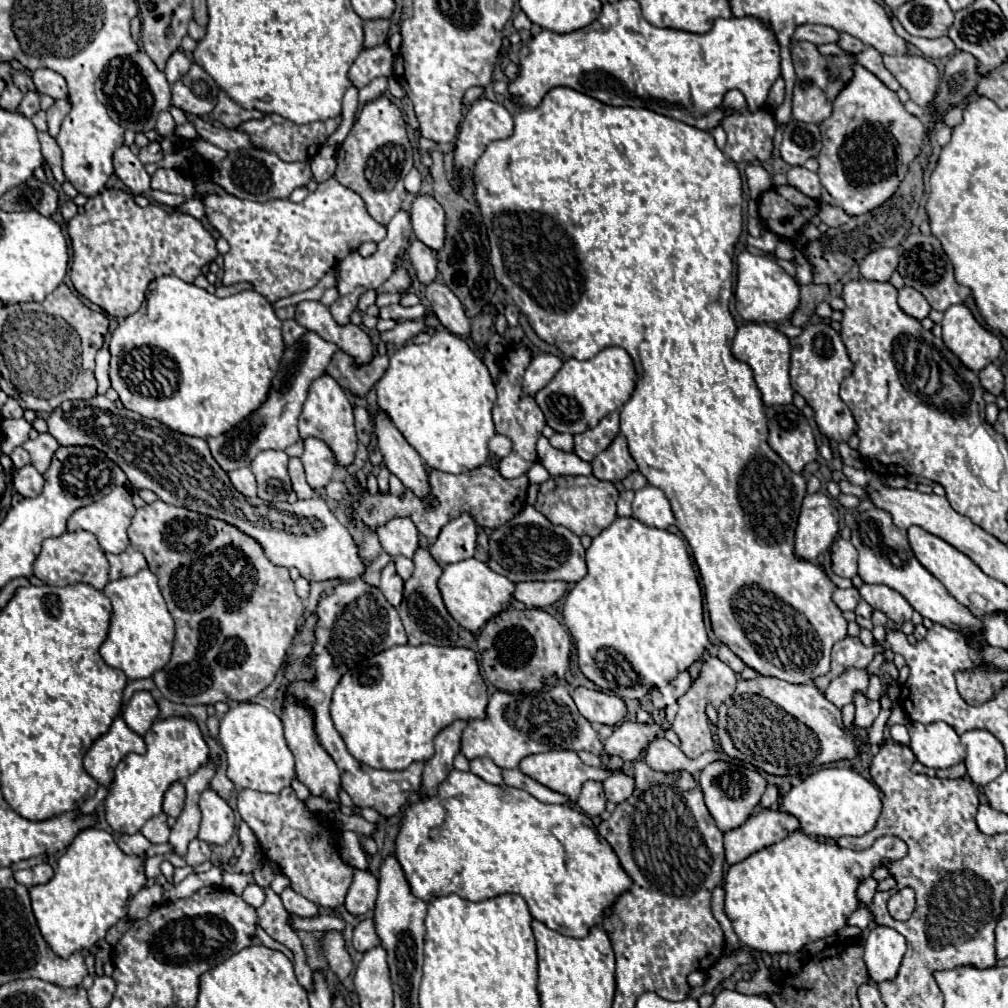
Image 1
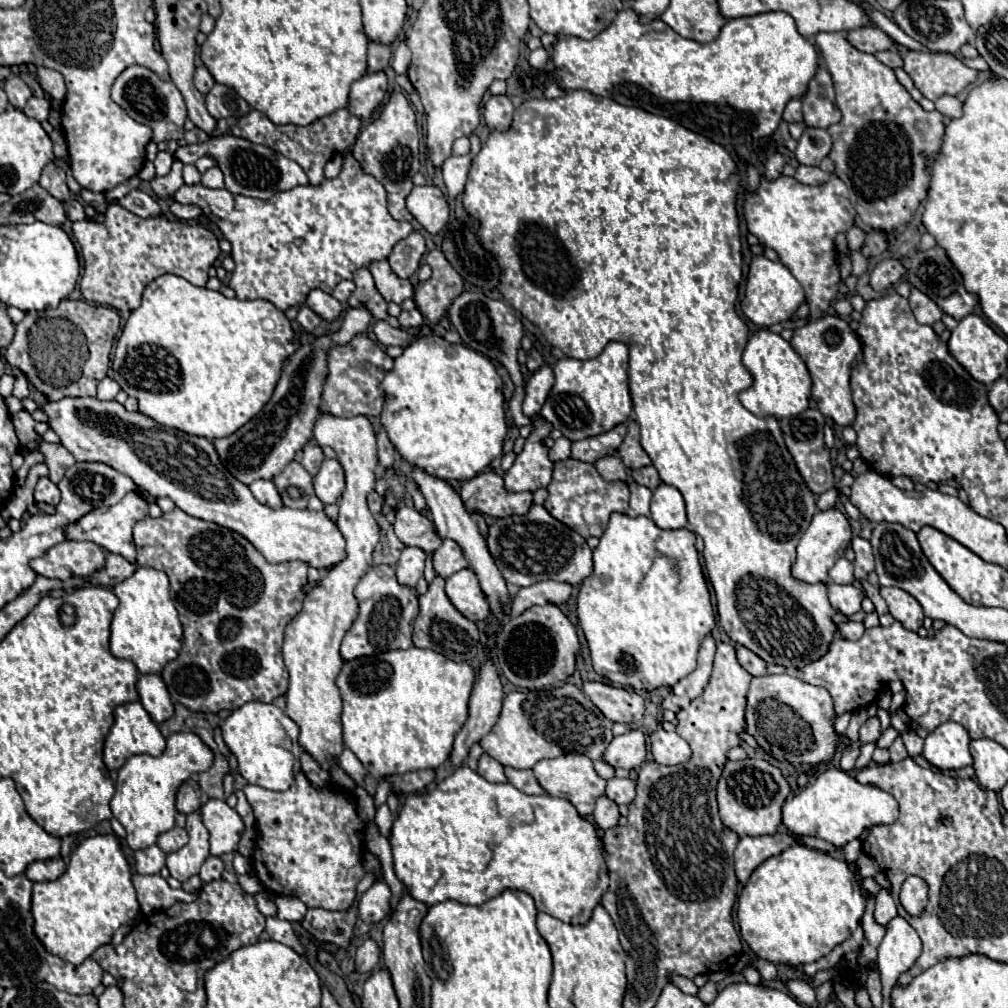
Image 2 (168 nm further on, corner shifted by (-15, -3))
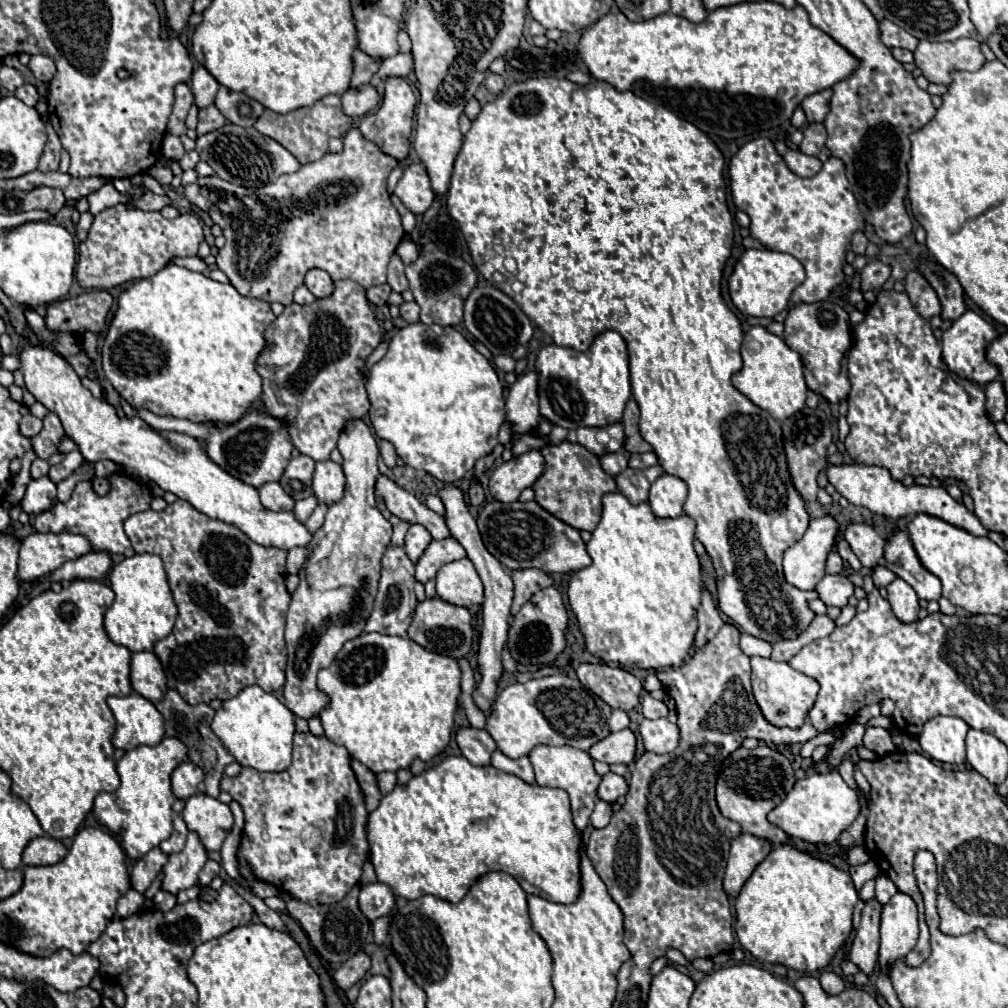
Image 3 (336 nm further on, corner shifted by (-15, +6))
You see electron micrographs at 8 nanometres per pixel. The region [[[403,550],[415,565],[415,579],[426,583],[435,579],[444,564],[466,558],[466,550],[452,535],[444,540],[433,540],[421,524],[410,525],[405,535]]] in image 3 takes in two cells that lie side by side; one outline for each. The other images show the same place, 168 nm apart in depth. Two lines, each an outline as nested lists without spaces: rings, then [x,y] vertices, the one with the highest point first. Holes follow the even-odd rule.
[[[421,524],[410,525],[405,535],[403,550],[410,561],[415,565],[420,560],[421,554],[432,542],[432,536]]]
[[[452,535],[444,540],[432,540],[428,548],[421,554],[420,560],[415,564],[415,579],[426,583],[427,580],[435,579],[436,574],[444,564],[456,562],[466,558],[466,550]]]

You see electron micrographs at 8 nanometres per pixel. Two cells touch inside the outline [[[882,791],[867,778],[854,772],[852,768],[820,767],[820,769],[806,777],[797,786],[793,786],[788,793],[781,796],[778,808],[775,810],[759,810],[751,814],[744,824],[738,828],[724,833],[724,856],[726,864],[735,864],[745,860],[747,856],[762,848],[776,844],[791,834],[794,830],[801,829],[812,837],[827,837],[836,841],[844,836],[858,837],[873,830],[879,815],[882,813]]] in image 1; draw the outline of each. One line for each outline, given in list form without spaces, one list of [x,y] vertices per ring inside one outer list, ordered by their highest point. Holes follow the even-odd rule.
[[[820,767],[788,793],[781,796],[779,809],[796,816],[800,829],[808,836],[827,837],[836,841],[844,836],[858,837],[873,830],[882,813],[882,791],[852,768]]]
[[[783,809],[759,810],[738,828],[724,833],[726,864],[741,862],[750,854],[783,840],[797,829],[800,829],[798,818]]]

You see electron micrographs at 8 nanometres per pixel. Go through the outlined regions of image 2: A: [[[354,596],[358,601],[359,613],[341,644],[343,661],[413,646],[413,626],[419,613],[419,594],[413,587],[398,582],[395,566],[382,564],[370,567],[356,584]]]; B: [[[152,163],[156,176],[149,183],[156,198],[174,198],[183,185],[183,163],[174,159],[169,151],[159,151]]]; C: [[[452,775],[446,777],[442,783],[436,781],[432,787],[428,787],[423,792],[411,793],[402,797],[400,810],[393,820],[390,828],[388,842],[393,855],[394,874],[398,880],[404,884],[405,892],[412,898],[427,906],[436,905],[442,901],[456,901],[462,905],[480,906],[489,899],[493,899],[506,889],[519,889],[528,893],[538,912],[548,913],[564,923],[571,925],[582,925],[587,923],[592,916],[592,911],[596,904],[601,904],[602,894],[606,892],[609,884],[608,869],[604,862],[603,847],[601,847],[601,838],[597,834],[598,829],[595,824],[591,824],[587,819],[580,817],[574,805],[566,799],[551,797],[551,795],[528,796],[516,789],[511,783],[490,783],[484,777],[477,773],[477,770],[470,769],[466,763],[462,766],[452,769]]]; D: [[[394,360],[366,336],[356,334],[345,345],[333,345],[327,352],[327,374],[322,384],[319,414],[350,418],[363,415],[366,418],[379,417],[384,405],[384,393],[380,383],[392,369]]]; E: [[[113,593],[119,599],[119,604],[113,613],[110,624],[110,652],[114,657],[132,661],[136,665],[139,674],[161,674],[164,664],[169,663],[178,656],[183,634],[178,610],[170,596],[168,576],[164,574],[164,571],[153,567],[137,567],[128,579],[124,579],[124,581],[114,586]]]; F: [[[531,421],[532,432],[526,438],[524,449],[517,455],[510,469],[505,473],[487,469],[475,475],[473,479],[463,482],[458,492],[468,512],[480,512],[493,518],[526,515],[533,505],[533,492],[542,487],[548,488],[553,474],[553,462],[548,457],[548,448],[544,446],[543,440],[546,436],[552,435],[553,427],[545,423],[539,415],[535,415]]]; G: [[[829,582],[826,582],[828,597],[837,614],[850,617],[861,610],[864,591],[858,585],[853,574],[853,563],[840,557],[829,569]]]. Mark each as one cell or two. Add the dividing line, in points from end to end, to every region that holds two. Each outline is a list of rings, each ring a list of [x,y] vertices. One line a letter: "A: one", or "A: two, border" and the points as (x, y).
A: one
B: two, border (175, 159), (167, 173), (162, 176), (155, 176)
C: one
D: one
E: one
F: two, border (502, 473), (503, 486), (509, 492), (524, 490), (532, 492)
G: two, border (829, 581), (843, 583), (856, 583)

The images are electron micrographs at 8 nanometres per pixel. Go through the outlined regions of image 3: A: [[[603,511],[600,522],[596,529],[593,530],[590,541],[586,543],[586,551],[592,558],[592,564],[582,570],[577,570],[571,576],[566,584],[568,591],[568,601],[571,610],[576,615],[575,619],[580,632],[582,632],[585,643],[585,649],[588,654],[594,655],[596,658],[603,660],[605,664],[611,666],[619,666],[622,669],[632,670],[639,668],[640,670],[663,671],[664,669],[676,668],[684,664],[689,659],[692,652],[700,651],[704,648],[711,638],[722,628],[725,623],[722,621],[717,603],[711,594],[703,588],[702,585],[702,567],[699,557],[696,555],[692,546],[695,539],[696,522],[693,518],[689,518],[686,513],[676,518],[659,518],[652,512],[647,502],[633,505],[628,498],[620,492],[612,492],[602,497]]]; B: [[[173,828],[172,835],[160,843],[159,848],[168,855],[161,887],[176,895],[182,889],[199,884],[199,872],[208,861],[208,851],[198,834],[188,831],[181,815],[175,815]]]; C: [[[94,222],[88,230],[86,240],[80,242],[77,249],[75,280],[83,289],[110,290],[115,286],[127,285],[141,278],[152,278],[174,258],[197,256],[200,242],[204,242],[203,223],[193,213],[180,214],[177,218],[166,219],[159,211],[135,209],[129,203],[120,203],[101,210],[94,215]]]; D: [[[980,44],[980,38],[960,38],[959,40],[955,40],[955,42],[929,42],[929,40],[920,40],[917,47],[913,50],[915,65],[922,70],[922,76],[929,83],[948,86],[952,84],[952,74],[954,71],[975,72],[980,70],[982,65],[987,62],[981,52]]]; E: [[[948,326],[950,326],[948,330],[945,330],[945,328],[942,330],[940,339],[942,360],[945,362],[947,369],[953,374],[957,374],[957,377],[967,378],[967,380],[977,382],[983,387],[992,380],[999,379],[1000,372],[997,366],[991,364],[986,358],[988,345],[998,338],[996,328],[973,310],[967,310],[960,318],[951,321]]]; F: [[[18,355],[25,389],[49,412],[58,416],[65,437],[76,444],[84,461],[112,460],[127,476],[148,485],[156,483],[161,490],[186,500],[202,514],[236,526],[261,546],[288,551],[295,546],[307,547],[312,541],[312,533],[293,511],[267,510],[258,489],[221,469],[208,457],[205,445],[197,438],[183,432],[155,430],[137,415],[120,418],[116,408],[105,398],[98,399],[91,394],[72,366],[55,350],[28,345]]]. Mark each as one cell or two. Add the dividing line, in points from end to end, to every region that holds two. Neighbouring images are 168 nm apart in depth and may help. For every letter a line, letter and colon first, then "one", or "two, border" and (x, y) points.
A: two, border (703, 588), (696, 613), (697, 628), (692, 642), (692, 651)
B: two, border (189, 831), (186, 834), (183, 847), (179, 851), (168, 855)
C: one
D: one
E: one
F: one

